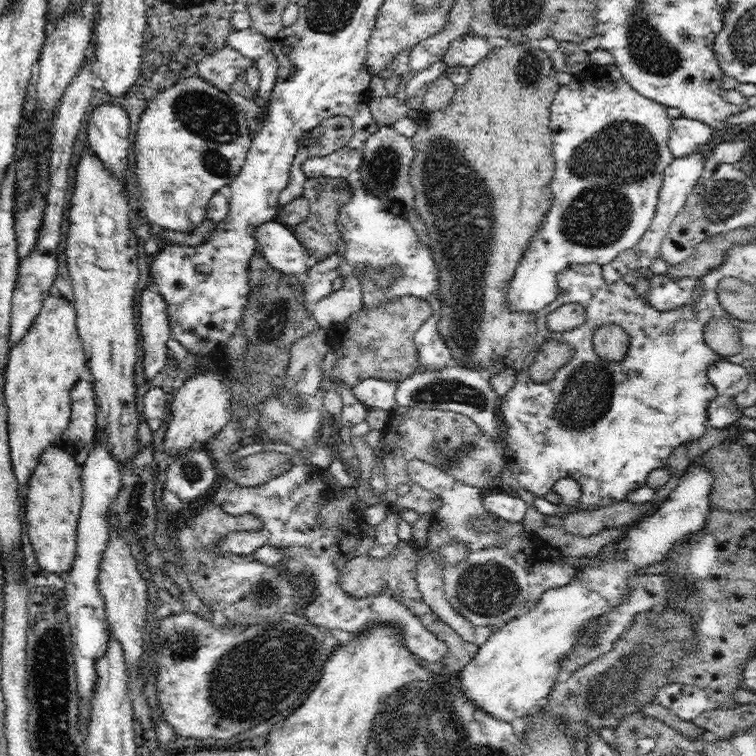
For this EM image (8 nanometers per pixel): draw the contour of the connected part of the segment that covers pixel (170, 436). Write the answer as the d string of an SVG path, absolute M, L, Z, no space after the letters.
M212 370L186 379L183 386L176 391L172 391L170 396L173 399L170 410L172 419L165 432L164 448L165 452L173 457L176 454L180 454L182 450L188 450L188 448L194 446L207 445L226 426L233 413L231 394L229 393L228 385L224 382L224 376L219 376Z

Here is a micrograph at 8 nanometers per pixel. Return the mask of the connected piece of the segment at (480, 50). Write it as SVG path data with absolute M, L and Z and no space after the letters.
M464 34L455 38L441 60L446 66L466 66L469 69L492 50L492 45L482 37Z

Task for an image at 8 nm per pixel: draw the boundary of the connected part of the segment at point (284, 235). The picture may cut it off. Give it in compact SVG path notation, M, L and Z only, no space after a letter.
M278 220L256 227L258 249L276 270L296 275L307 273L312 257L296 239L293 230Z

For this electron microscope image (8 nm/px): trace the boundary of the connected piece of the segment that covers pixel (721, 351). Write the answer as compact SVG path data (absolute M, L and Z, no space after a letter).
M712 318L704 328L706 345L722 358L728 359L741 351L739 332L726 318Z

